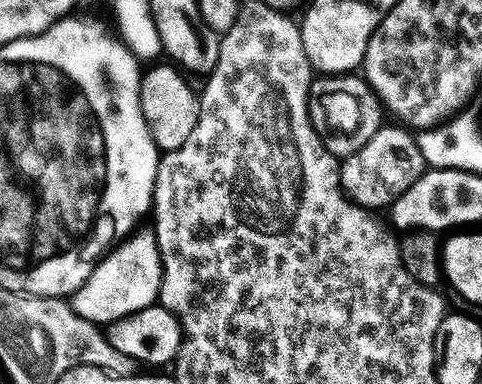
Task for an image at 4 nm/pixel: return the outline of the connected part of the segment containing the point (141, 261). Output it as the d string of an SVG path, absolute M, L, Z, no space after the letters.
M149 230L137 235L124 239L106 252L91 270L87 282L73 293L72 306L84 320L108 326L132 312L154 307L161 295L161 255L157 249L157 238Z

